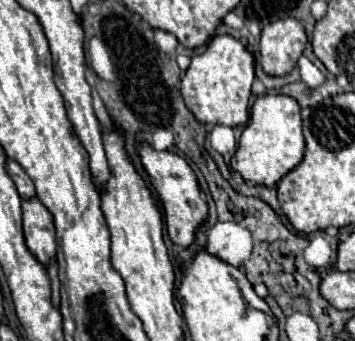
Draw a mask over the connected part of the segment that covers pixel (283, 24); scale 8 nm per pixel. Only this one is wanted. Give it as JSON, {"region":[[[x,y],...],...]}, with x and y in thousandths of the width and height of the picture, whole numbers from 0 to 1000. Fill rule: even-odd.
{"region":[[[797,53],[735,88],[735,182],[758,223],[814,217],[865,129],[859,82],[837,53]]]}

